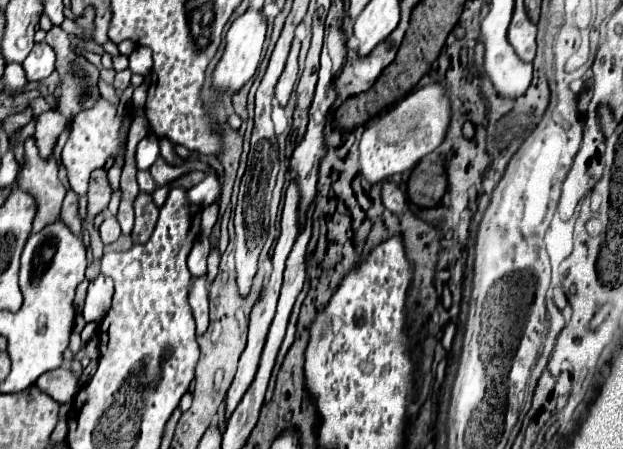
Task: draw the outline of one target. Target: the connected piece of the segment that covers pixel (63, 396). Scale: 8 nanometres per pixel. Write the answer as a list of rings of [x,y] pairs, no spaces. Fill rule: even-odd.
[[[58,367],[54,371],[44,373],[36,385],[40,389],[44,389],[52,399],[56,399],[58,403],[66,403],[70,405],[78,393],[78,379],[74,377],[74,373],[68,367]]]

